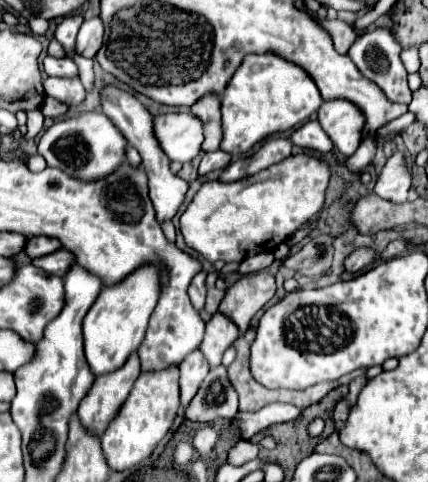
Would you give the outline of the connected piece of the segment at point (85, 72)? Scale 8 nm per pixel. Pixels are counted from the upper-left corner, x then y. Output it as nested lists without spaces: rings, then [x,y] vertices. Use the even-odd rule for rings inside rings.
[[[71,54],[71,58],[79,66],[79,78],[81,78],[85,90],[91,92],[95,88],[95,84],[93,84],[93,60],[87,60],[87,58],[81,58],[81,56],[73,56],[73,54]]]

